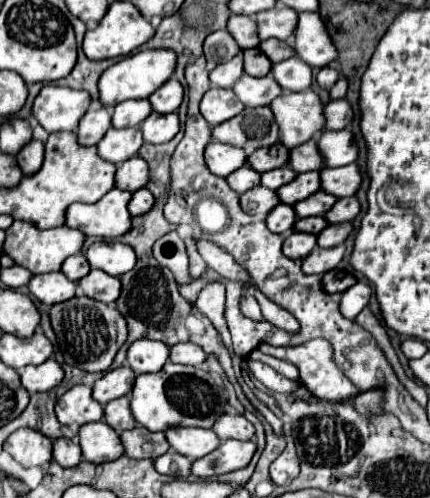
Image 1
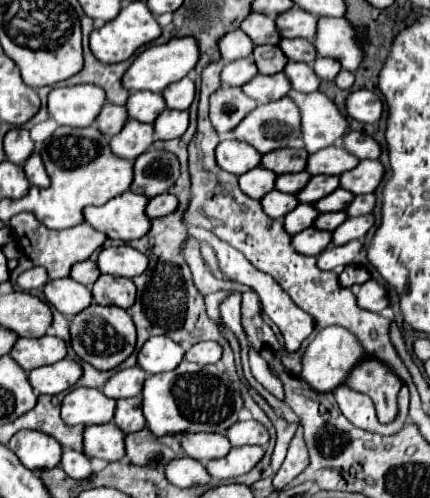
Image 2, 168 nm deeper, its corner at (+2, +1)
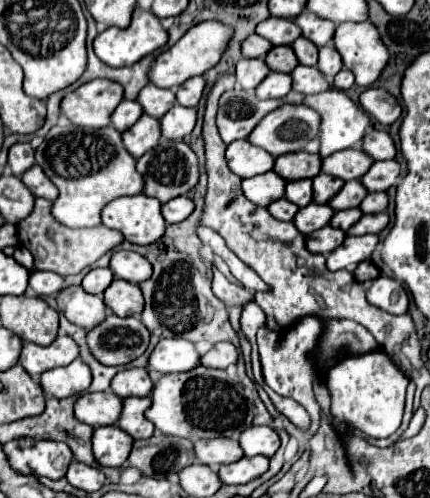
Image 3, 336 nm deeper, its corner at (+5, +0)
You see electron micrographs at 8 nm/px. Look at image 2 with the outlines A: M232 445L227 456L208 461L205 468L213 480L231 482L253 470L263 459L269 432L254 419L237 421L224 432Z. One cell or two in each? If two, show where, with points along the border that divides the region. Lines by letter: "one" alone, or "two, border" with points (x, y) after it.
A: two, border (232, 447), (254, 444), (263, 447)

